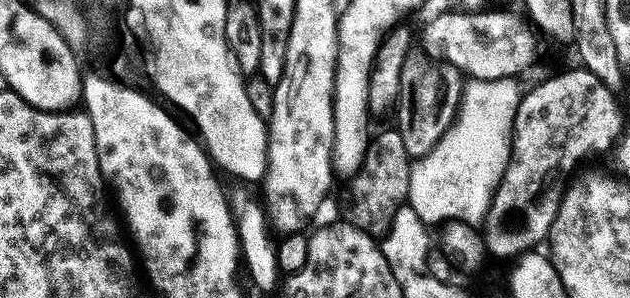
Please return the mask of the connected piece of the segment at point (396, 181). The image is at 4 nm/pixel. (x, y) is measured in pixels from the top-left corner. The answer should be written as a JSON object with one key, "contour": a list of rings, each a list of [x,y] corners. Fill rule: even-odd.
{"contour":[[[398,128],[383,129],[379,134],[374,134],[367,147],[367,154],[363,165],[359,167],[358,173],[346,182],[347,185],[347,217],[346,224],[365,231],[370,237],[382,239],[386,237],[391,229],[393,219],[408,204],[407,196],[411,193],[411,165],[413,159],[409,151],[405,151],[405,137]]]}

